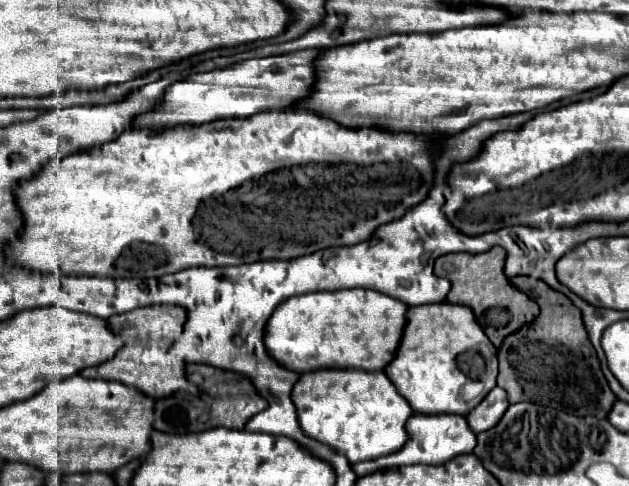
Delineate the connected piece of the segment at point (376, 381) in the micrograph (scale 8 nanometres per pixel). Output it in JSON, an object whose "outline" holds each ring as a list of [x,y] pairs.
{"outline":[[[313,370],[299,376],[291,390],[297,422],[309,438],[339,450],[351,464],[397,452],[407,442],[405,422],[413,414],[407,400],[383,372]]]}

